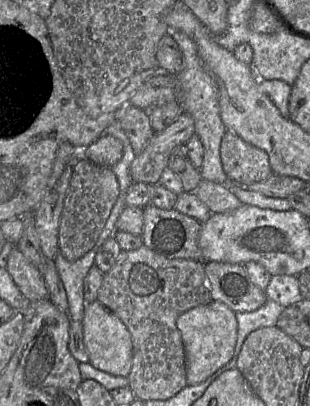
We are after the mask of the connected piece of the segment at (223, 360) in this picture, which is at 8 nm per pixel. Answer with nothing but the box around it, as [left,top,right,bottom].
[176,300,238,385]

